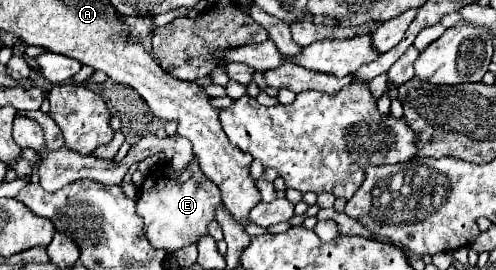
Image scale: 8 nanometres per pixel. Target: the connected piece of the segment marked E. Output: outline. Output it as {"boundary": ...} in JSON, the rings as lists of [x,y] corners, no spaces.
{"boundary":[[[190,160],[184,170],[174,170],[168,162],[156,164],[140,186],[140,196],[136,200],[138,216],[144,220],[146,238],[154,248],[176,252],[184,246],[196,244],[208,234],[208,224],[214,220],[214,210],[220,204],[218,188],[210,182],[198,168],[198,160]]]}

